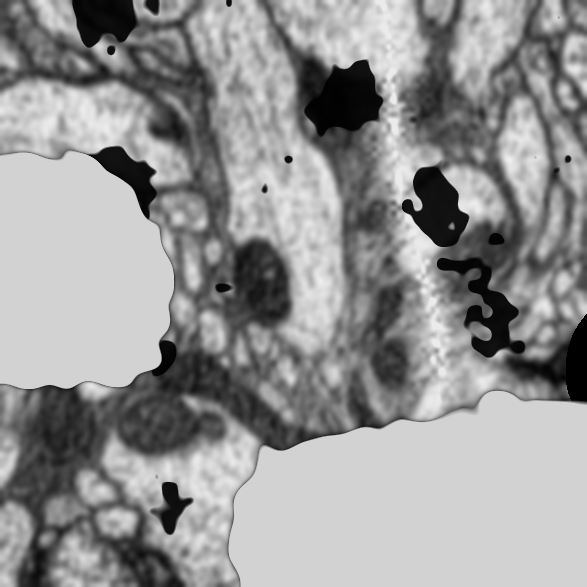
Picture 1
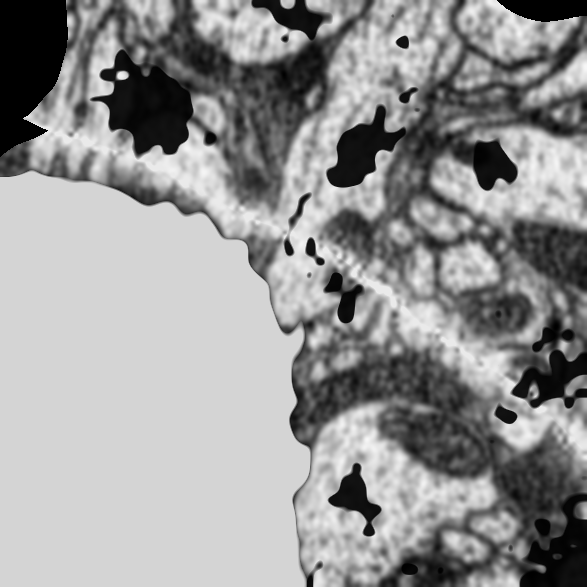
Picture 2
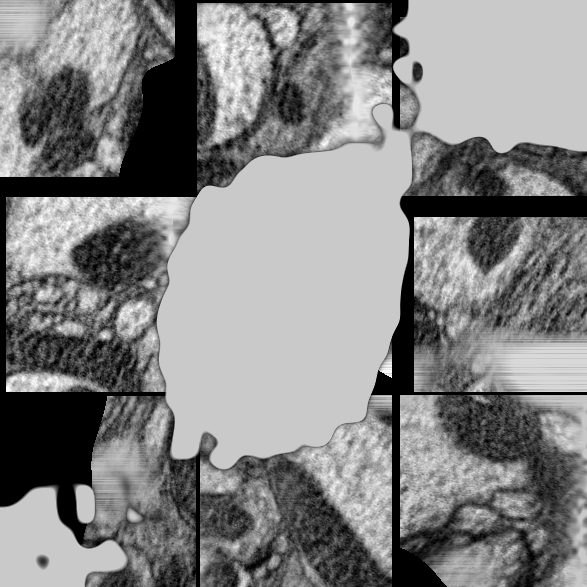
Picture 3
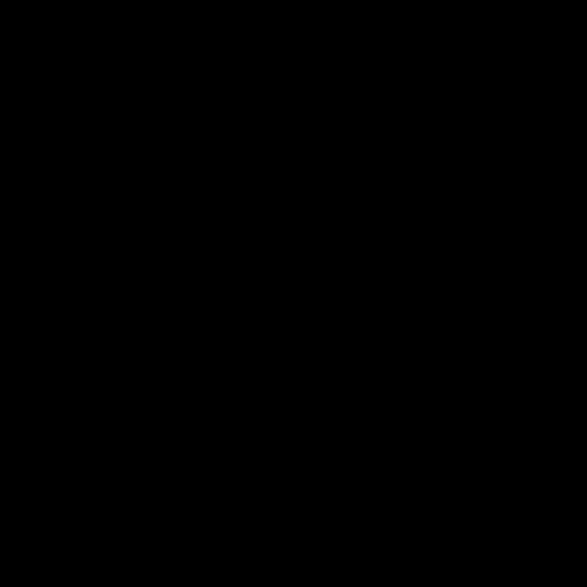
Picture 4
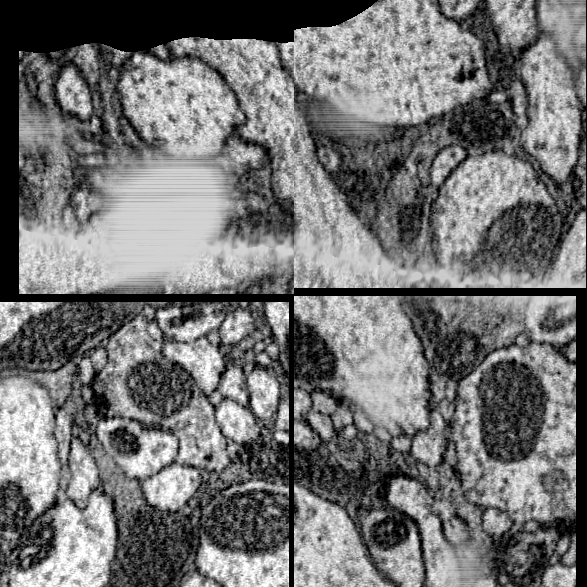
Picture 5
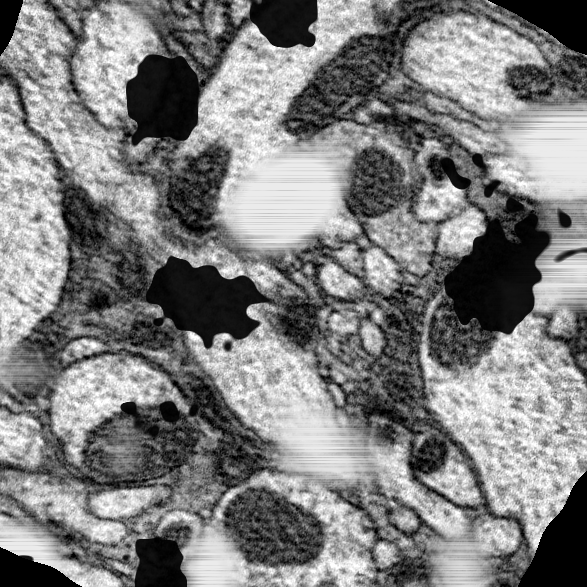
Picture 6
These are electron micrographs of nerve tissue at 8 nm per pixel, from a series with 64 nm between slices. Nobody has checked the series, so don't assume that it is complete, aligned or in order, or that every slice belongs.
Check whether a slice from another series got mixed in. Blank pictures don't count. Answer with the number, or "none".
none

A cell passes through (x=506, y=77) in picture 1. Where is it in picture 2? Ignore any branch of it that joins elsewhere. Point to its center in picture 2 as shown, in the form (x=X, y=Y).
(x=130, y=34)

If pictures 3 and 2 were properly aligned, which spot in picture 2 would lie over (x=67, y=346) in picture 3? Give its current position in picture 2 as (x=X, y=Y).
(x=361, y=376)

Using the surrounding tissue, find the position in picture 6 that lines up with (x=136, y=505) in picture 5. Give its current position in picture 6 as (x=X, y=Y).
(x=490, y=203)

